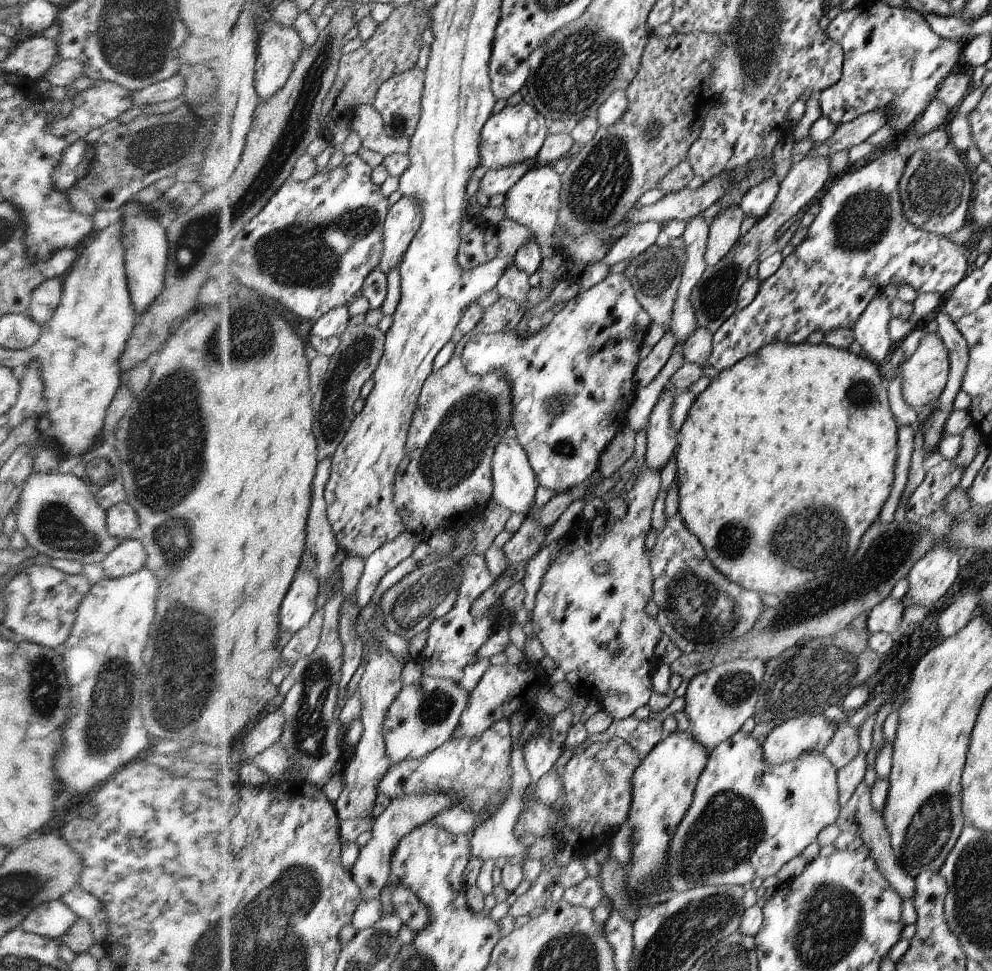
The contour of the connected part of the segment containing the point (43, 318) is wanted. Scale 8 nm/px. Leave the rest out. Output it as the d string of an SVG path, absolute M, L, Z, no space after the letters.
M47 278L32 291L30 304L23 315L39 325L46 324L59 307L62 291L63 279Z

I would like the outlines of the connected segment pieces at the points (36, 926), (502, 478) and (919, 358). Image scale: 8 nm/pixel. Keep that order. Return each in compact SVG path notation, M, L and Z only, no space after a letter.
M62 901L40 903L19 924L24 932L34 933L49 939L59 939L77 919L74 911Z
M510 432L496 445L494 461L491 462L491 473L495 479L494 503L509 508L511 512L523 512L527 516L534 506L534 494L538 488L536 473L530 466L527 452L522 448L514 433Z
M926 332L910 359L900 364L902 394L906 404L919 410L934 405L942 396L950 376L950 355L937 333Z

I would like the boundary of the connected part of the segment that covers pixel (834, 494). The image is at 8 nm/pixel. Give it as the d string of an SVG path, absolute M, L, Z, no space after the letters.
M784 341L771 342L763 346L762 349L757 350L755 353L747 354L746 357L741 358L730 369L721 370L718 376L711 379L708 387L700 393L693 402L688 416L685 418L684 424L678 432L678 451L675 453L677 473L675 480L678 485L679 492L679 509L678 512L683 518L684 526L687 527L692 534L699 537L700 542L705 546L707 557L711 559L711 563L719 570L729 581L739 584L742 588L749 591L756 591L760 594L776 594L781 597L787 597L797 586L804 585L813 578L828 575L830 572L842 570L850 564L854 553L857 551L856 546L859 546L864 534L871 528L874 520L878 520L878 512L882 510L882 506L890 494L890 486L894 482L894 470L896 470L896 454L898 454L898 424L894 420L894 414L890 410L890 402L888 402L888 386L884 386L885 379L880 376L878 368L866 360L865 355L856 355L848 349L844 350L840 347L830 346L824 342L813 345L808 341L798 344L788 344Z

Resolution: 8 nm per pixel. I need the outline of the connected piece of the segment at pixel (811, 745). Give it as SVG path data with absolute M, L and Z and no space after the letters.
M800 715L774 728L764 741L766 762L779 765L804 753L822 753L835 734L838 724L824 715Z

